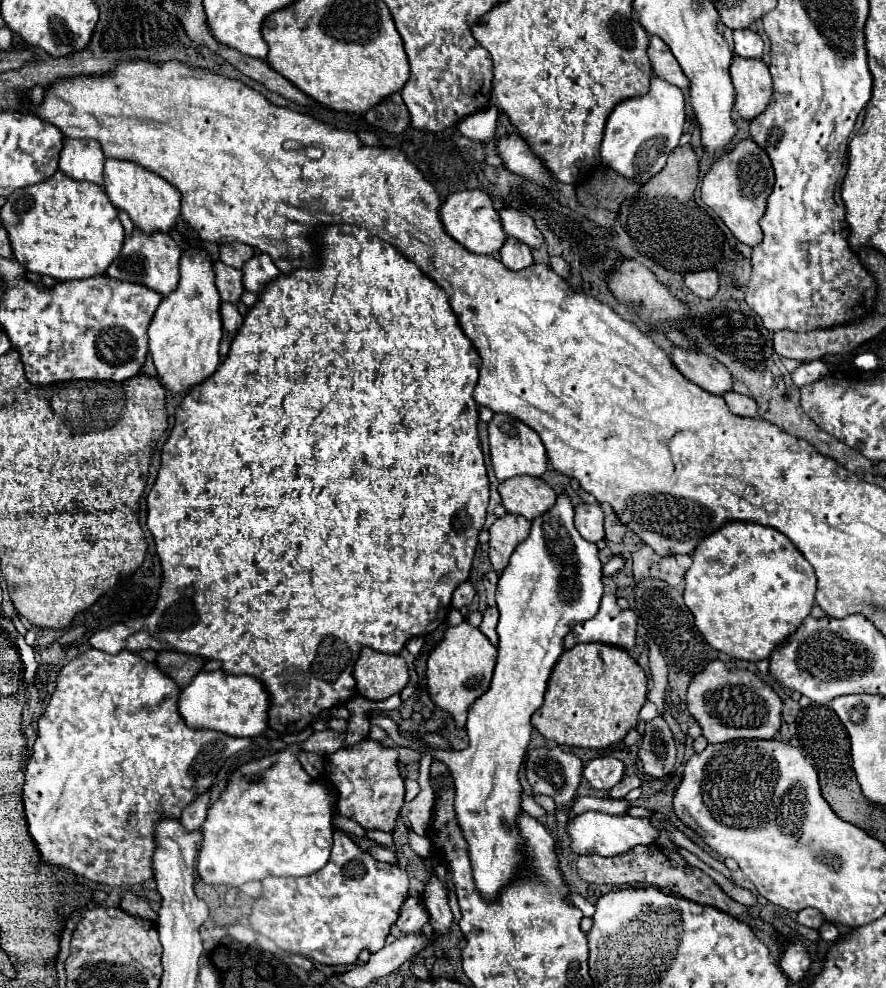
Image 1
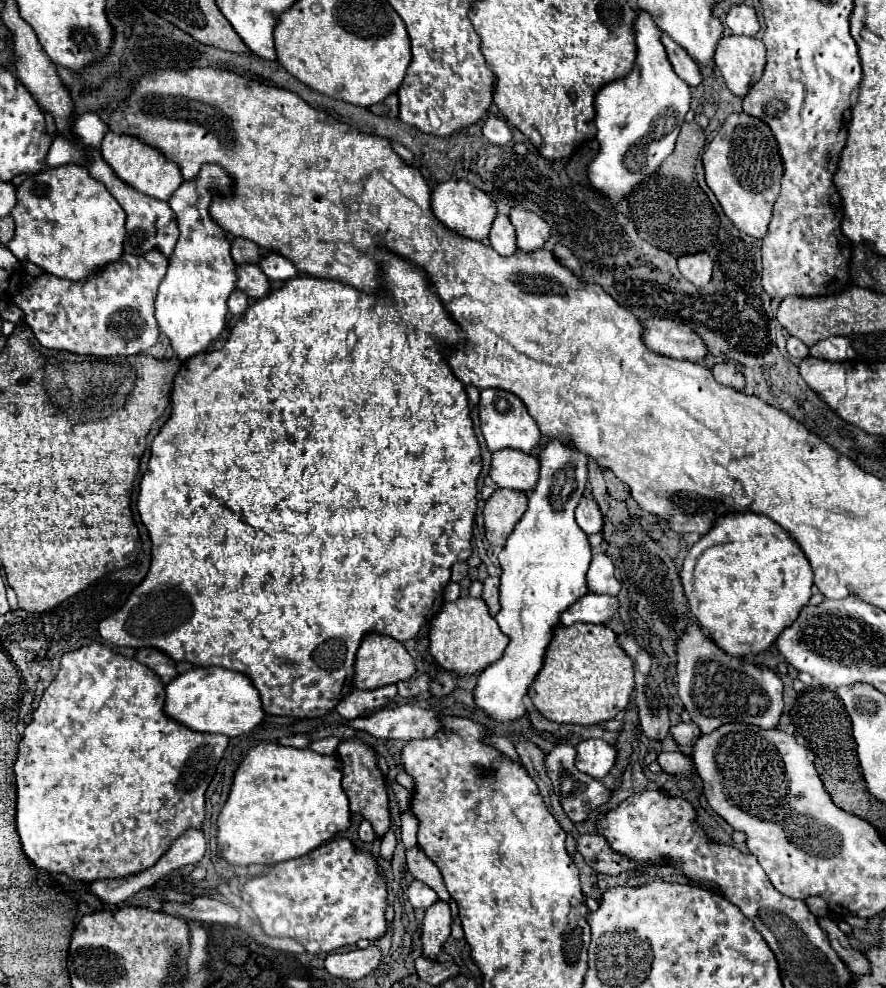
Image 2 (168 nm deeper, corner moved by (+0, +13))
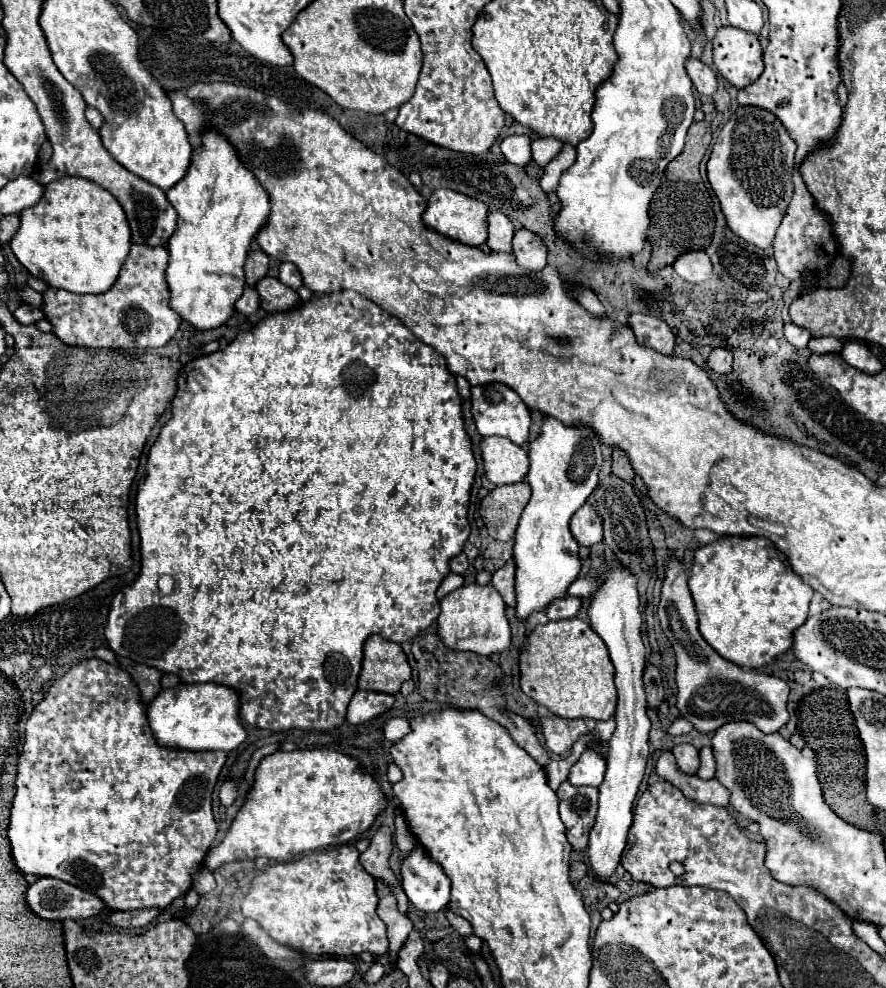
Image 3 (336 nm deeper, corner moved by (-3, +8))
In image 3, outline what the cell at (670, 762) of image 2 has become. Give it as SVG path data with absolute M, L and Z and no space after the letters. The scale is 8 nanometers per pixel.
M704 747L700 749L700 769L698 769L698 777L700 779L710 779L716 775L716 759L712 755L712 747Z

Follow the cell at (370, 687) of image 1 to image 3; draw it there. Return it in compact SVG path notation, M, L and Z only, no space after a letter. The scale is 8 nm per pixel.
M380 635L366 639L363 648L362 671L358 689L396 695L400 685L412 677L412 669L398 643L386 641Z

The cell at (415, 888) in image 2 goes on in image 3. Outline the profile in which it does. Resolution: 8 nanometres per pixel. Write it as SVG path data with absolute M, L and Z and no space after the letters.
M416 843L400 863L402 889L410 903L424 913L438 913L450 901L450 879L426 849Z

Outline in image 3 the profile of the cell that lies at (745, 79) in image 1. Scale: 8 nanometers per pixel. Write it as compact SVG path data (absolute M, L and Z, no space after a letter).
M728 25L716 31L712 43L714 65L736 89L744 89L764 71L762 47L756 33Z

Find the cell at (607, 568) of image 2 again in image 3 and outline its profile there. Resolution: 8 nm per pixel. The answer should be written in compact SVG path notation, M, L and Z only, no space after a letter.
M580 577L580 579L576 579L576 581L572 583L572 587L568 587L568 595L588 599L588 597L592 595L594 587L596 587L596 581L594 581L592 577Z

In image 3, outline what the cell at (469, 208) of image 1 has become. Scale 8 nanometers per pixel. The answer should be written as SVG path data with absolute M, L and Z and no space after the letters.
M436 189L428 199L426 199L426 211L422 213L422 223L428 229L434 229L436 233L460 241L470 247L480 247L486 241L486 227L488 227L488 207L484 203L476 203L476 199L468 199L466 195L460 195L450 189Z

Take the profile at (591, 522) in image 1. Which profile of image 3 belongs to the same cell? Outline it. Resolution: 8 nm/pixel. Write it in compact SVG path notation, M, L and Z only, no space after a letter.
M582 505L570 519L570 533L578 545L590 547L602 541L602 523L592 505Z

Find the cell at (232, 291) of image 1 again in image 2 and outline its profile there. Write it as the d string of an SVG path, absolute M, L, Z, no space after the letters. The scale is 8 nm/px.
M257 264L253 266L237 266L237 290L257 300L269 292L269 280L263 278Z

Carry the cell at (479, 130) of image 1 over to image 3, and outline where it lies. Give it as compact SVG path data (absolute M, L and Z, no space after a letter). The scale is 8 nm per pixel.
M512 135L506 137L502 143L502 153L508 163L514 163L518 167L526 167L532 163L532 149L530 149L530 137L526 135Z

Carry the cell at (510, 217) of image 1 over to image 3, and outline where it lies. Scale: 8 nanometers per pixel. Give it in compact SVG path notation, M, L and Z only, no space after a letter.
M518 229L514 233L512 239L512 253L516 257L516 263L528 271L542 271L546 267L546 253L548 249L544 249L544 243L540 239L536 239L536 235L532 235L526 229Z

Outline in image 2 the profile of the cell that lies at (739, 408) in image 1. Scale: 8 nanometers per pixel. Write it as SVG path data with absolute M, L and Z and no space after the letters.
M717 364L717 366L713 366L713 376L723 386L731 386L735 390L743 390L745 388L745 378L743 378L743 374L735 366Z

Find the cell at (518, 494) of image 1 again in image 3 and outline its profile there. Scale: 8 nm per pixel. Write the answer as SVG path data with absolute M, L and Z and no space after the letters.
M484 437L480 441L484 475L494 485L524 481L528 473L528 453L504 437Z

